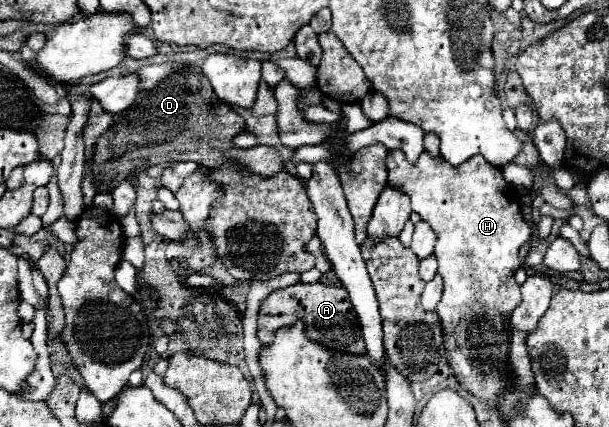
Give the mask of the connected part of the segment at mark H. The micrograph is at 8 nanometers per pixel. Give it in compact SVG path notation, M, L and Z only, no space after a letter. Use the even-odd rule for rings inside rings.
M389 150L385 165L386 169L388 169L388 185L400 189L402 193L406 193L406 195L410 197L410 201L412 201L412 211L418 213L420 219L424 219L424 221L436 231L436 235L438 235L436 249L434 249L434 257L438 259L438 275L444 279L444 295L442 295L442 299L440 299L440 303L438 303L436 313L438 313L440 323L442 323L442 329L444 329L444 337L446 337L446 355L448 355L448 363L450 363L450 367L452 367L452 371L454 371L454 377L458 379L458 383L462 385L462 389L466 389L468 393L476 395L478 399L482 399L484 403L488 403L494 411L498 411L500 405L502 405L500 399L498 399L498 395L502 395L502 393L508 389L508 385L510 385L510 363L508 363L508 359L510 359L510 353L508 353L510 349L508 349L508 347L510 347L510 339L512 339L512 337L510 337L510 317L512 317L512 311L522 303L520 285L514 281L514 273L516 273L518 267L522 265L522 263L520 263L520 257L518 257L518 251L520 251L520 247L522 247L522 245L530 239L530 235L532 235L530 225L528 225L528 223L524 221L524 217L522 217L518 193L516 193L516 191L506 191L506 189L508 189L508 183L504 181L502 171L500 171L498 167L488 165L488 161L484 161L484 157L472 157L472 159L464 161L462 165L452 167L452 165L448 165L442 157L440 157L440 159L432 159L426 151L420 155L420 159L418 159L416 163L410 163L406 160L401 150Z

